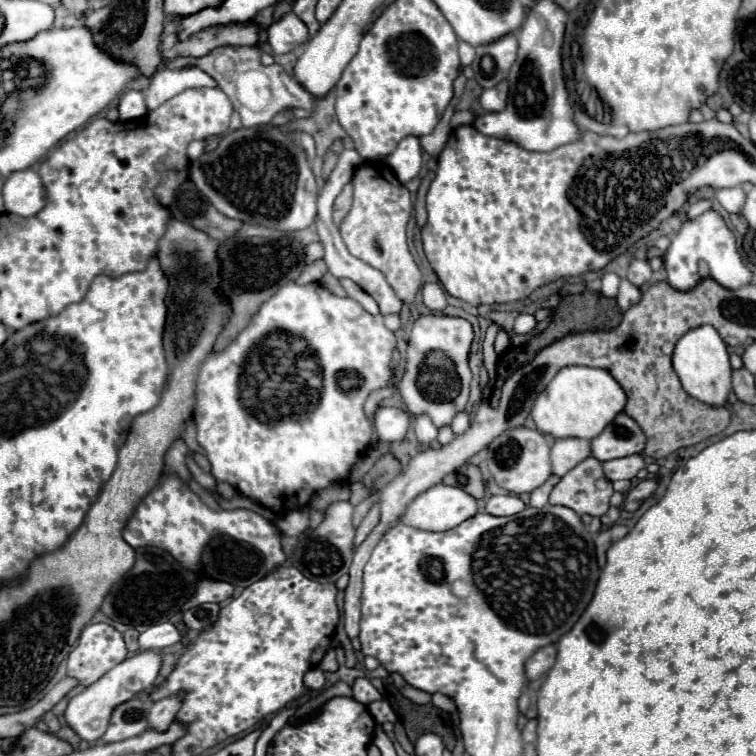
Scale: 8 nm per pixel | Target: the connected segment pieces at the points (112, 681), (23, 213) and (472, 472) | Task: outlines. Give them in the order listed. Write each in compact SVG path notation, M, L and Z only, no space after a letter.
M142 651L124 659L120 665L116 665L104 677L100 677L94 685L86 687L82 693L70 699L66 713L64 713L68 725L80 735L80 739L90 741L90 743L98 741L106 733L108 721L112 717L112 709L116 709L116 705L124 701L130 701L138 693L148 691L154 685L154 679L160 675L160 669L162 669L162 655L154 651Z
M24 169L12 173L2 189L4 207L8 213L16 213L20 217L32 217L40 213L46 205L46 191L36 171Z
M466 463L460 469L456 469L452 475L454 475L452 485L464 489L466 493L470 493L476 499L480 499L484 495L484 479L482 479L482 473L480 473L480 469L476 465Z

